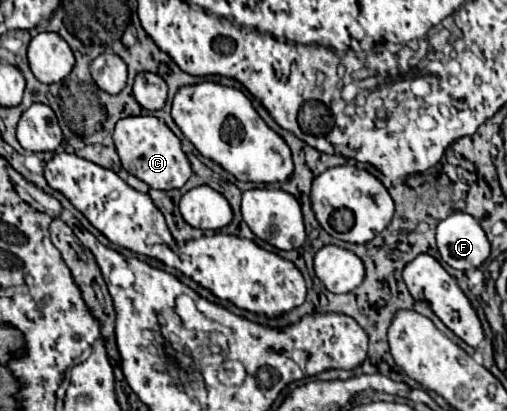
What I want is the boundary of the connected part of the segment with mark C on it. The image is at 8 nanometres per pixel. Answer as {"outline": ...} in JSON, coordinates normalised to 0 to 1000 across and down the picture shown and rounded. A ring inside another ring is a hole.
{"outline":[[[252,282],[229,297],[225,311],[225,355],[237,380],[241,404],[260,418],[268,433],[284,438],[296,457],[339,462],[359,457],[379,423],[375,394],[359,370],[351,331],[308,282]]]}

